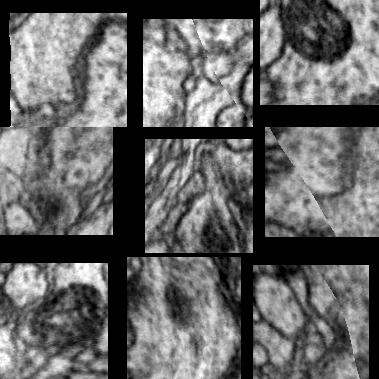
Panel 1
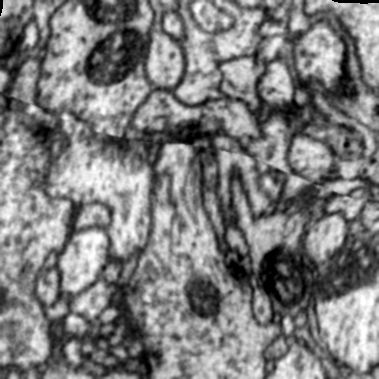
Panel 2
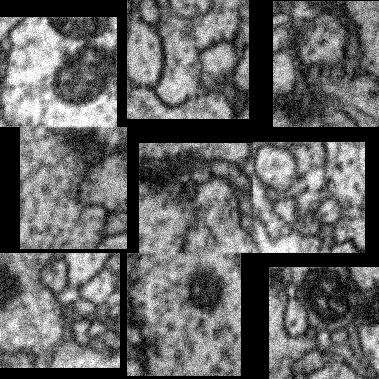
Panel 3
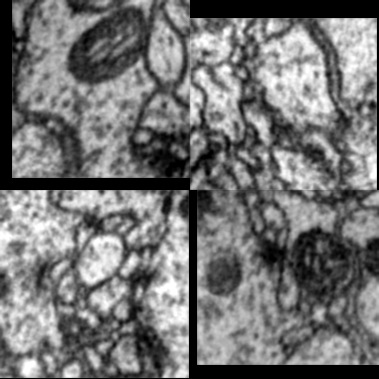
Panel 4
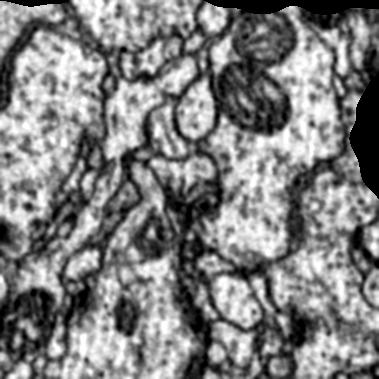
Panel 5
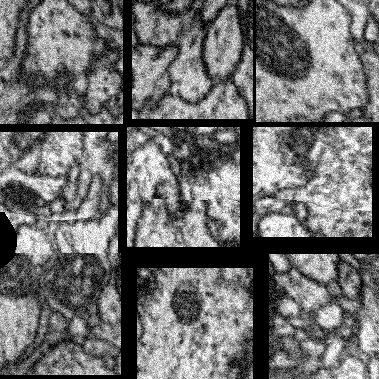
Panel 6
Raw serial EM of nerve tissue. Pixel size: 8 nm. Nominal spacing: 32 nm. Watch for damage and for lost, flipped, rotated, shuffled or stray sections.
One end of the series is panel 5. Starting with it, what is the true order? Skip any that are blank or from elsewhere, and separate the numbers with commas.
5, 1, 4, 6, 2, 3

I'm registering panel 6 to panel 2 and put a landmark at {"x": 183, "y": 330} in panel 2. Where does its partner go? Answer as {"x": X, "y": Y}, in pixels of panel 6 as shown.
{"x": 208, "y": 339}

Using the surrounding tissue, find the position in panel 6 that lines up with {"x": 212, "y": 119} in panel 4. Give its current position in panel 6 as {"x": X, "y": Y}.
{"x": 160, "y": 90}

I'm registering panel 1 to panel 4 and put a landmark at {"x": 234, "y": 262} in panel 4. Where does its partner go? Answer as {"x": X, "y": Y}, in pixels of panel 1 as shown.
{"x": 168, "y": 297}

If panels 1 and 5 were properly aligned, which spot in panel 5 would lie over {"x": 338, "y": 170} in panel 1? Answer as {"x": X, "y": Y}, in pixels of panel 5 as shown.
{"x": 282, "y": 232}

